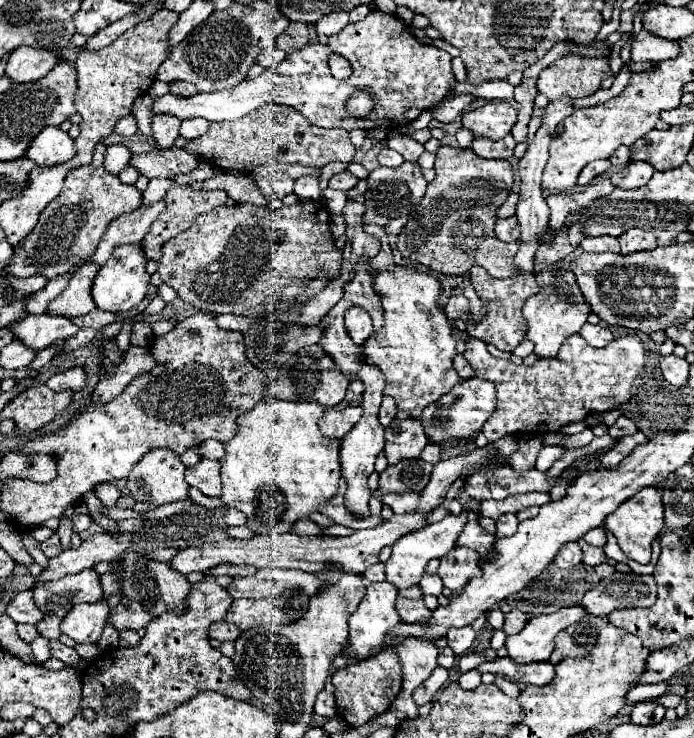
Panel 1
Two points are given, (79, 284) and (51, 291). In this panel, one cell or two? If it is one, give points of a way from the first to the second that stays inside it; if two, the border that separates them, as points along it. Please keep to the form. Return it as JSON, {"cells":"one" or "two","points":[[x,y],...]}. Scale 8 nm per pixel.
{"cells":"two","points":[[46,313],[48,305],[68,286],[68,281],[71,280],[71,278],[73,277],[74,271]]}

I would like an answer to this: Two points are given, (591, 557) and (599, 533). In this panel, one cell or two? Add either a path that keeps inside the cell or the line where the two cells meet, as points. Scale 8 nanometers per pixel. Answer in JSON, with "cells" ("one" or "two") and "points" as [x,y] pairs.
{"cells":"two","points":[[583,539],[587,544],[590,544],[591,546],[603,548]]}

